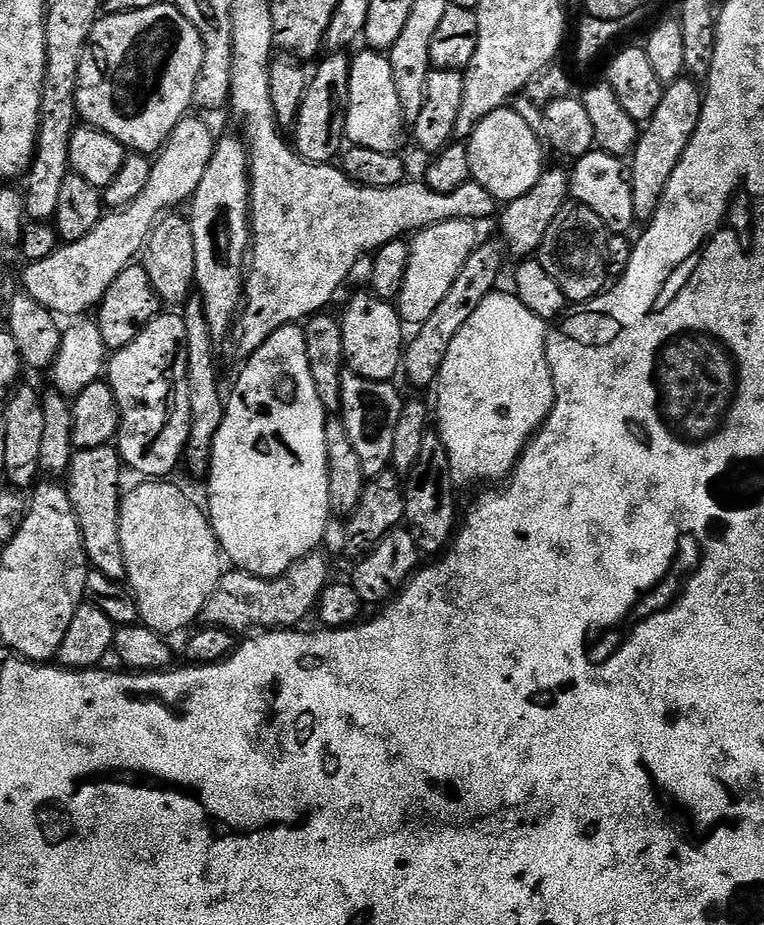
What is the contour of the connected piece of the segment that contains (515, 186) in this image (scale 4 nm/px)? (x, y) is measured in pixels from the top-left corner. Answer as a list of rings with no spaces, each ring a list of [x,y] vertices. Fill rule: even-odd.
[[[511,106],[494,110],[494,114],[482,118],[482,122],[478,122],[471,136],[467,137],[466,143],[470,154],[471,179],[486,190],[490,190],[490,194],[498,202],[522,198],[522,194],[526,194],[526,190],[530,190],[530,186],[534,186],[534,182],[538,182],[538,178],[546,171],[544,152],[540,149],[541,137],[536,136],[534,130],[530,130],[530,126],[526,126],[525,120]]]

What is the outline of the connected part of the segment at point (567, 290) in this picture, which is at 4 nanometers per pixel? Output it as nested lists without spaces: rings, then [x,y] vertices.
[[[569,202],[554,214],[554,222],[550,222],[546,238],[540,243],[538,259],[542,270],[562,286],[565,301],[572,303],[573,300],[576,303],[573,305],[584,306],[605,291],[610,280],[606,262],[609,235],[602,218],[581,204]]]

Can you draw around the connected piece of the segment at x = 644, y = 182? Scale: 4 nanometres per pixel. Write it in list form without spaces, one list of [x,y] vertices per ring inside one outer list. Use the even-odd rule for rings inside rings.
[[[681,78],[665,87],[662,102],[658,102],[658,110],[654,110],[654,114],[643,125],[640,138],[630,153],[634,214],[637,221],[651,220],[652,215],[658,210],[658,202],[662,202],[666,182],[670,182],[674,166],[678,166],[686,146],[690,146],[694,130],[698,130],[703,105],[701,85],[695,79]]]

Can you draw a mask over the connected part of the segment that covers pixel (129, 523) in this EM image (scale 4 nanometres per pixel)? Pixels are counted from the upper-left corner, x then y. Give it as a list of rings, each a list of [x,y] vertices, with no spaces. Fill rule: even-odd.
[[[160,478],[140,482],[133,492],[125,491],[120,501],[120,537],[122,554],[126,558],[126,583],[132,589],[140,611],[139,623],[161,634],[191,629],[201,619],[206,602],[220,584],[222,575],[220,544],[205,509],[192,504],[191,498],[178,485],[168,483],[172,482]]]

